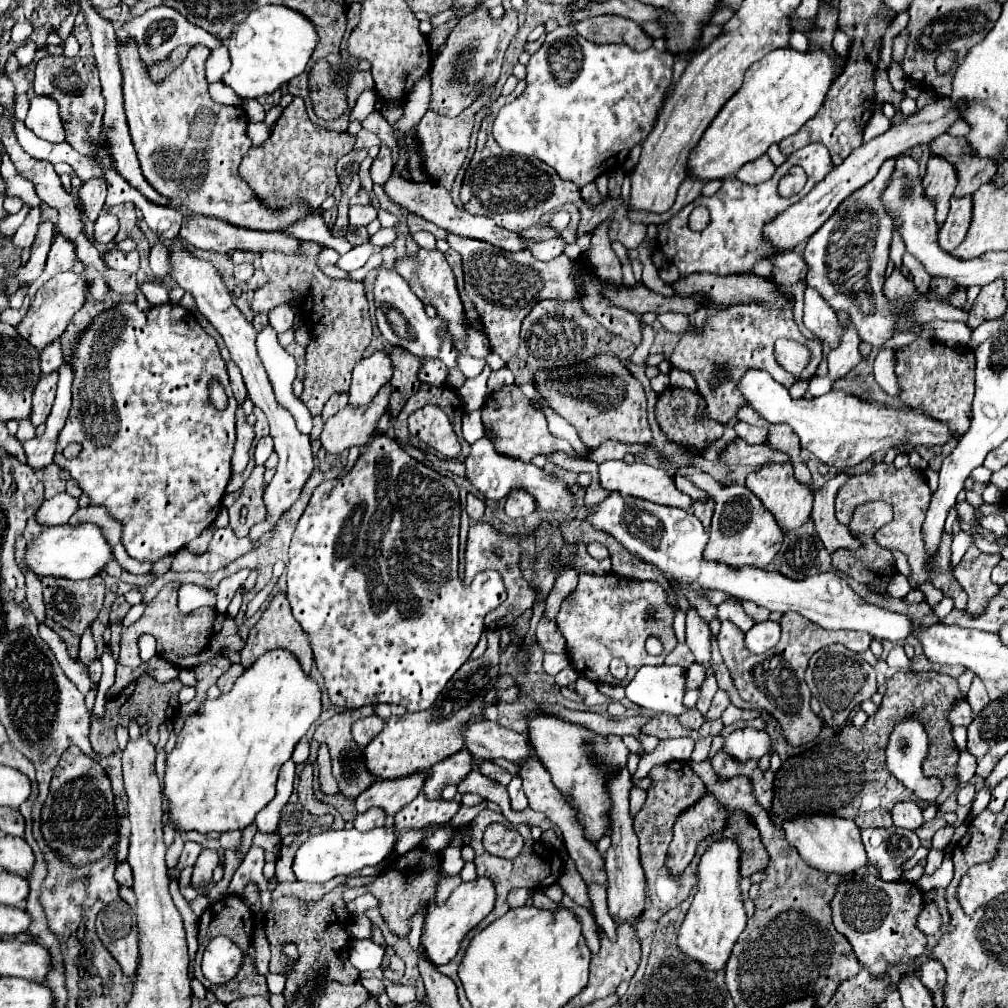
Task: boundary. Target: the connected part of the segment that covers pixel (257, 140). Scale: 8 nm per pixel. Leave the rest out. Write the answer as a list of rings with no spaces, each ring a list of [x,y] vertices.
[[[263,121],[261,123],[249,123],[247,127],[247,135],[253,141],[253,147],[263,145],[263,141],[267,141],[267,137],[271,135],[271,127],[267,127]]]

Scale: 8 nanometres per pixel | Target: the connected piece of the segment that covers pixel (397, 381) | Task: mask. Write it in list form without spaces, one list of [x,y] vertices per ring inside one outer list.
[[[393,347],[391,359],[393,359],[393,365],[395,365],[395,373],[393,373],[393,379],[391,379],[393,395],[391,395],[391,401],[389,401],[389,411],[391,411],[393,417],[397,417],[397,413],[405,405],[405,401],[421,385],[417,373],[419,373],[423,361],[421,361],[421,357],[407,353],[403,347]]]

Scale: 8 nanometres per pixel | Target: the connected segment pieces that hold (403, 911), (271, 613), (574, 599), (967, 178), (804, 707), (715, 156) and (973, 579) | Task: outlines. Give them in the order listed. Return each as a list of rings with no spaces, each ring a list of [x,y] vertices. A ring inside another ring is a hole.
[[[421,847],[417,849],[411,849],[409,853],[405,853],[403,857],[397,857],[393,859],[387,869],[369,885],[361,885],[361,887],[355,887],[355,889],[345,889],[343,891],[343,897],[345,901],[351,901],[363,893],[373,893],[379,901],[381,901],[381,915],[383,919],[387,921],[389,929],[401,937],[407,937],[409,933],[409,919],[411,915],[427,905],[433,897],[435,897],[435,881],[439,881],[441,877],[441,867],[439,867],[439,853],[429,853]]]
[[[279,591],[271,603],[267,605],[267,609],[263,611],[261,619],[255,623],[255,627],[249,631],[249,637],[247,637],[247,645],[241,653],[241,665],[251,665],[251,661],[255,661],[257,657],[261,657],[265,651],[269,649],[277,649],[277,647],[283,647],[283,649],[289,649],[291,653],[295,653],[303,665],[305,671],[309,671],[315,663],[315,657],[313,657],[313,649],[311,649],[311,641],[309,641],[309,635],[303,633],[303,627],[299,625],[299,621],[293,617],[291,613],[291,605],[287,601],[287,595],[283,591]]]
[[[613,571],[603,575],[579,573],[579,585],[565,597],[557,615],[557,629],[567,641],[565,653],[579,675],[593,683],[627,687],[643,665],[661,665],[665,655],[675,649],[677,639],[673,633],[673,617],[675,607],[667,601],[667,593],[657,581],[627,579]],[[649,635],[657,635],[663,641],[663,655],[653,657],[645,651],[645,639]],[[615,657],[627,663],[627,675],[621,681],[609,673],[609,663]]]
[[[945,133],[931,141],[929,149],[935,155],[947,157],[947,161],[951,161],[959,171],[959,185],[955,189],[955,197],[973,195],[983,185],[983,177],[985,181],[991,181],[999,167],[999,163],[989,157],[977,157],[967,137],[953,137]]]
[[[785,613],[781,619],[781,627],[783,627],[781,641],[775,645],[775,649],[769,649],[767,653],[760,656],[746,650],[744,633],[733,621],[721,621],[717,643],[719,643],[721,657],[731,671],[733,683],[735,683],[741,699],[747,703],[753,703],[757,707],[763,707],[769,715],[773,715],[781,723],[783,737],[791,745],[803,745],[803,743],[813,741],[821,731],[819,717],[809,709],[811,693],[805,683],[805,669],[807,669],[811,655],[817,649],[831,645],[831,643],[841,643],[847,649],[861,653],[861,651],[869,649],[871,635],[853,631],[853,629],[827,631],[827,629],[807,621],[805,617],[799,617],[797,613]],[[763,661],[767,661],[769,665],[764,665]]]
[[[785,47],[753,63],[745,73],[741,89],[723,105],[699,145],[691,151],[689,171],[705,181],[727,179],[743,163],[761,157],[771,143],[779,143],[799,131],[821,109],[841,61],[843,57],[839,53],[833,51],[829,55],[823,47],[807,51]]]
[[[975,545],[967,549],[961,563],[953,567],[955,579],[967,591],[967,607],[973,613],[979,613],[987,603],[987,597],[995,595],[999,585],[991,583],[991,569],[1001,561],[1001,555],[983,555]]]

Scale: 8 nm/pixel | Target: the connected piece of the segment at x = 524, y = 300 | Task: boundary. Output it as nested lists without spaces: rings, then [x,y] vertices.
[[[447,233],[447,243],[463,259],[465,291],[483,319],[491,351],[501,355],[505,363],[511,357],[515,357],[519,349],[519,327],[521,321],[533,309],[533,305],[537,305],[543,299],[579,301],[581,289],[587,285],[587,281],[591,281],[591,275],[585,273],[583,269],[575,269],[575,261],[569,259],[567,255],[559,255],[543,263],[537,261],[531,255],[531,251],[509,253],[491,243],[461,237],[455,233]]]

